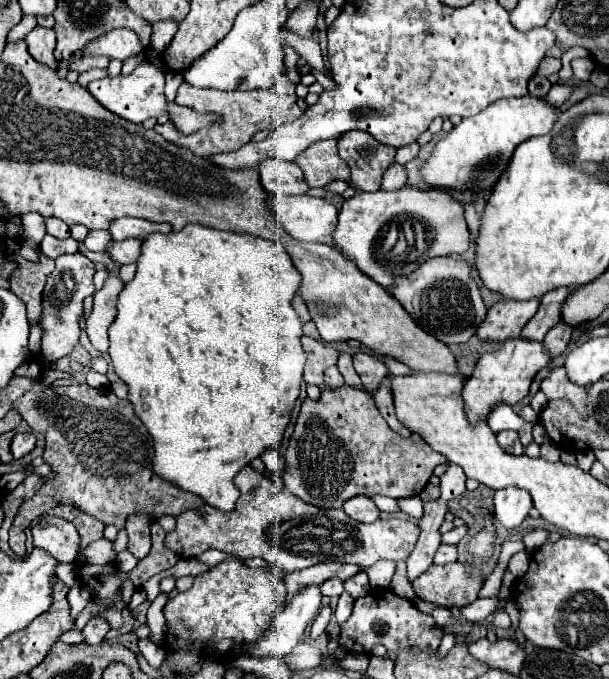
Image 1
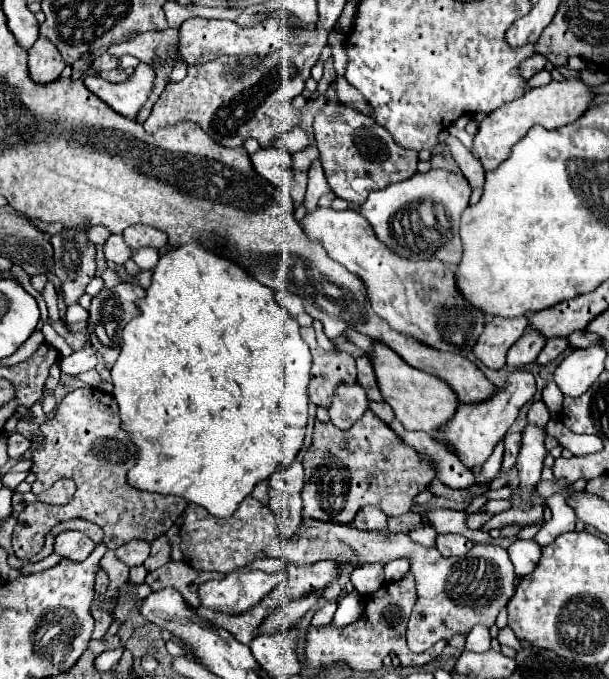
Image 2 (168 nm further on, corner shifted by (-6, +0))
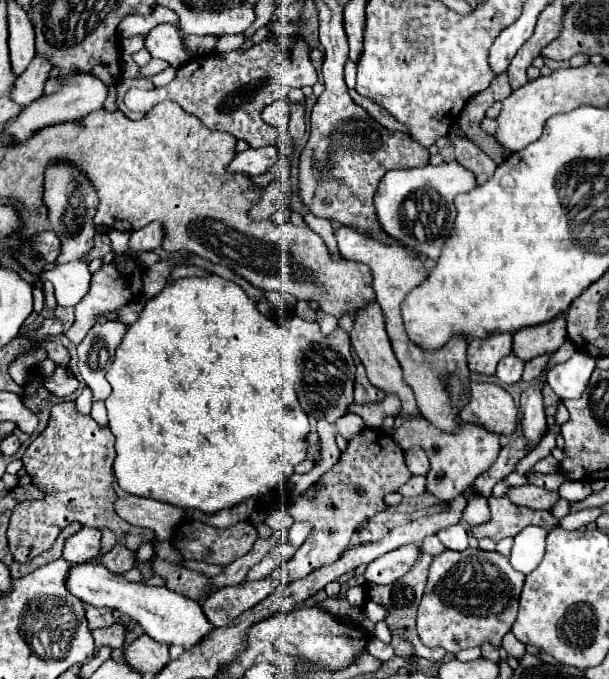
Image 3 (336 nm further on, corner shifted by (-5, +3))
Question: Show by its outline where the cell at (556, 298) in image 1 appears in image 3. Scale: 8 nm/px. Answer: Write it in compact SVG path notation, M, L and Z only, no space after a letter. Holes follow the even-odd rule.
M510 354L510 356L506 356L506 358L500 360L498 370L496 370L496 376L498 376L502 382L506 382L506 384L514 384L514 382L520 380L522 370L524 370L524 362L522 362L518 356Z

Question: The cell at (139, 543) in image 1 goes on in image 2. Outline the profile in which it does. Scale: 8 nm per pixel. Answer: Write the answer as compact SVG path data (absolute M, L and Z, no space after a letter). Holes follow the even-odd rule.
M133 539L125 545L121 545L115 553L127 567L135 567L135 565L141 565L149 557L149 547L151 547L149 543Z

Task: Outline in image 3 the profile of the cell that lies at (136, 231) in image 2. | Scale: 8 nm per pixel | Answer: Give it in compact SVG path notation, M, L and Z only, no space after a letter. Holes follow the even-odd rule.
M150 222L148 226L136 230L130 234L130 248L138 250L138 252L152 252L156 250L164 240L164 232L162 232L162 224L160 222Z

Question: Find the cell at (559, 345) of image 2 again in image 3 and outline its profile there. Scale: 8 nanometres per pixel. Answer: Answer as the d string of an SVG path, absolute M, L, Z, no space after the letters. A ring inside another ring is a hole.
M544 354L544 356L538 356L538 358L530 360L530 362L526 362L526 366L524 366L524 374L522 374L522 380L528 382L528 380L538 378L538 376L542 374L544 366L548 364L548 358L550 358L550 354Z

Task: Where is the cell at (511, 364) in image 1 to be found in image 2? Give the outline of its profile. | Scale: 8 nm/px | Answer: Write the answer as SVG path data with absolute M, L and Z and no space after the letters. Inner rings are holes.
M527 369L509 371L505 385L501 389L495 389L495 393L489 399L479 401L479 403L461 403L457 407L457 415L443 427L441 435L449 445L453 445L453 451L457 451L457 455L465 467L481 465L493 453L497 441L513 425L519 409L525 403L529 403L533 399L533 395L535 395L533 375Z

